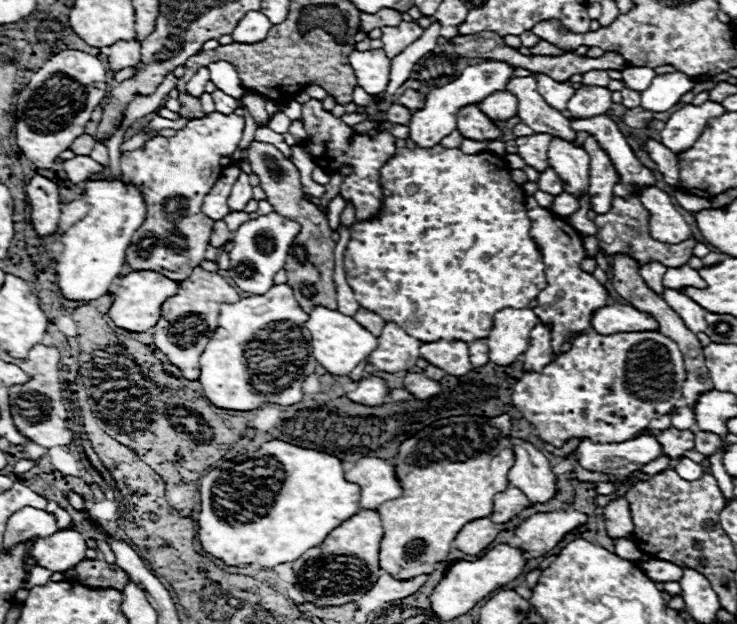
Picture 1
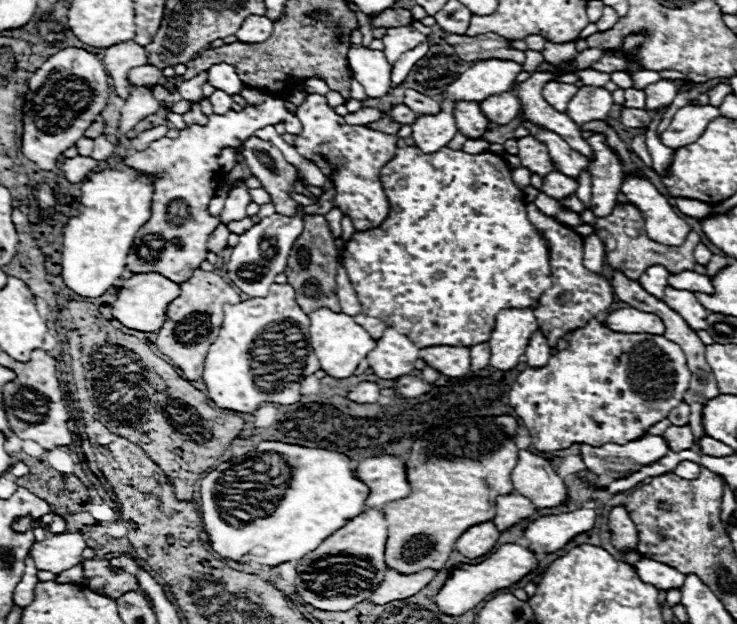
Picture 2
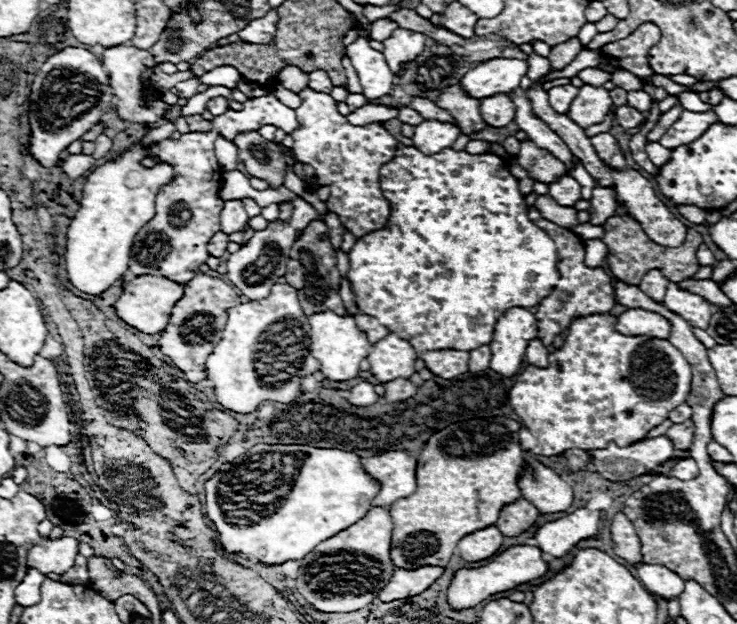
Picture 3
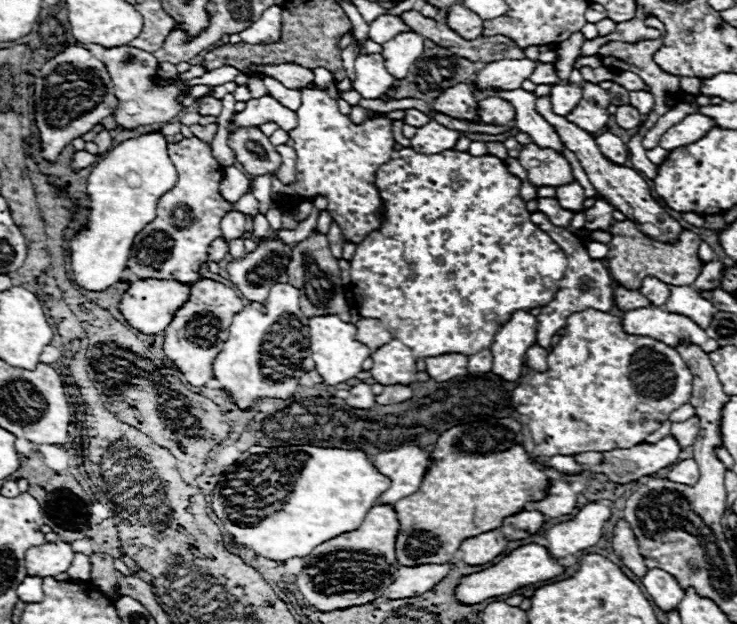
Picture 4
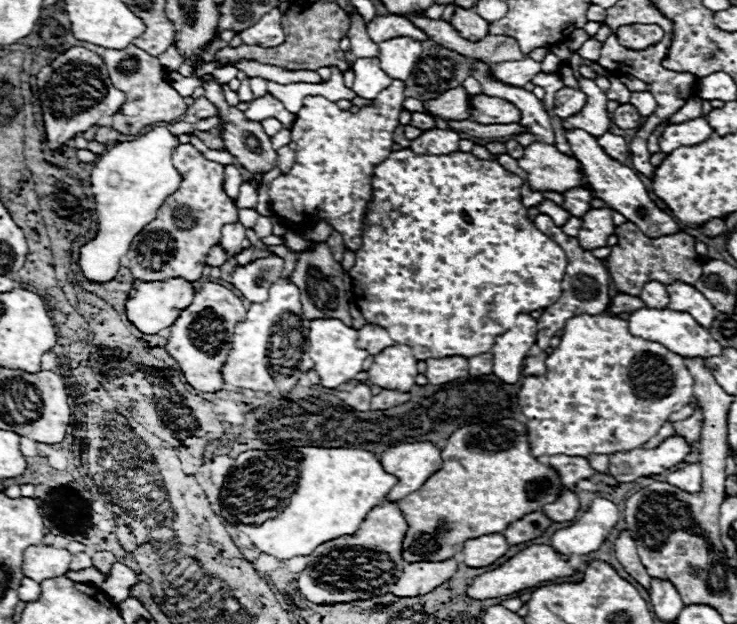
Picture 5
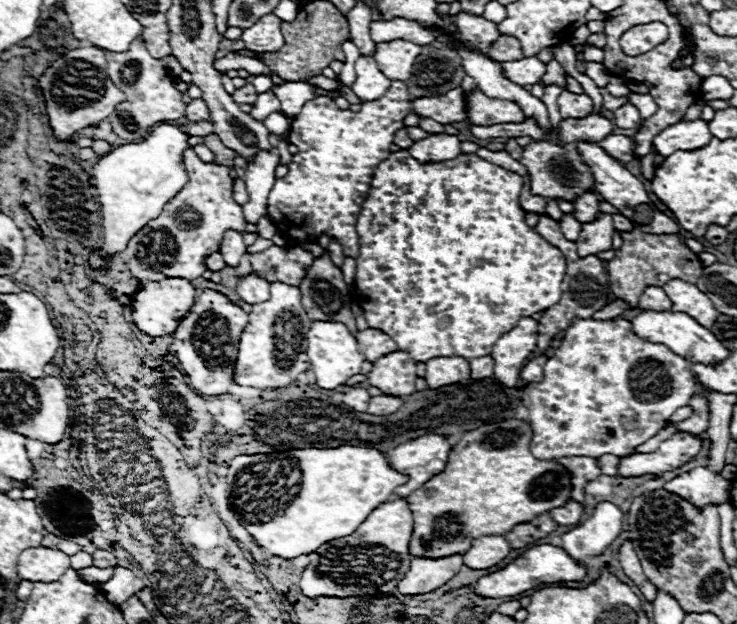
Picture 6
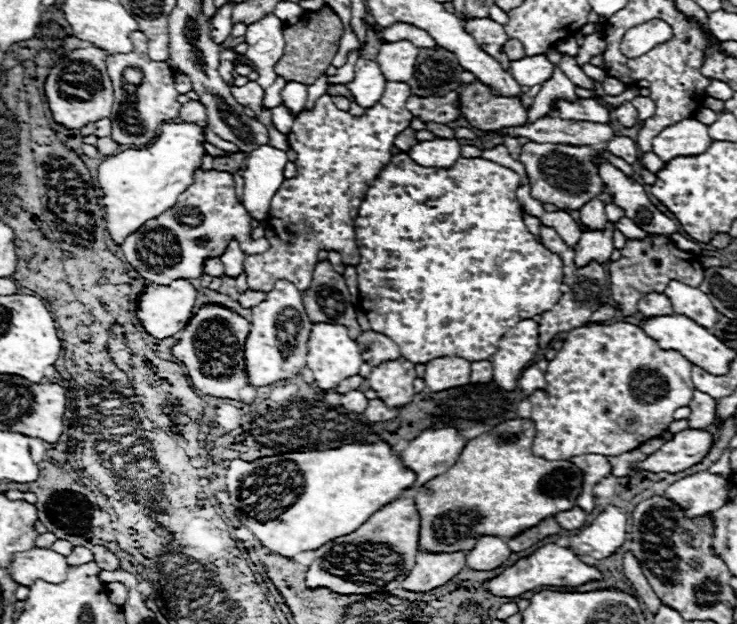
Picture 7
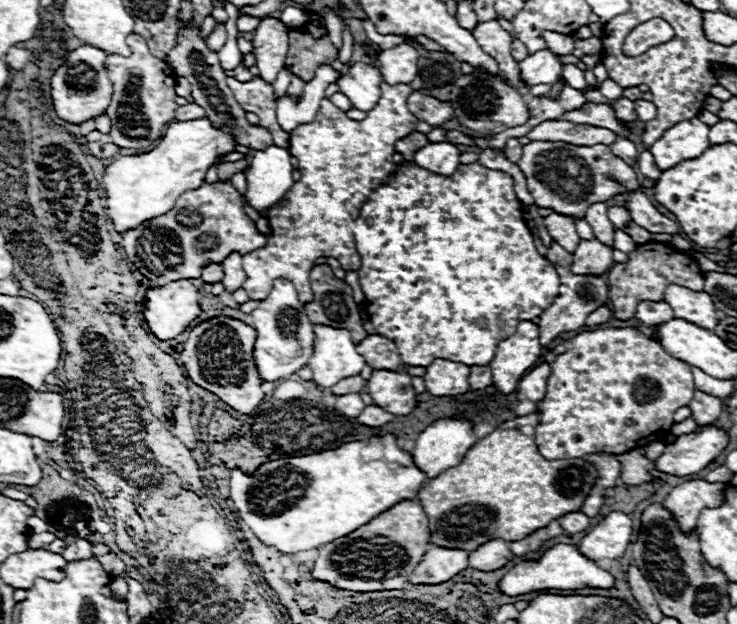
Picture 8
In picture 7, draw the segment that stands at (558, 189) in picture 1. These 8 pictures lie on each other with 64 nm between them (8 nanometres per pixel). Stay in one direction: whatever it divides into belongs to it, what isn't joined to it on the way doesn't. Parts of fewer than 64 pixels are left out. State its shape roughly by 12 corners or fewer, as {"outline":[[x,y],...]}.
{"outline":[[600,198],[584,204],[580,222],[588,228],[604,228],[608,222]]}

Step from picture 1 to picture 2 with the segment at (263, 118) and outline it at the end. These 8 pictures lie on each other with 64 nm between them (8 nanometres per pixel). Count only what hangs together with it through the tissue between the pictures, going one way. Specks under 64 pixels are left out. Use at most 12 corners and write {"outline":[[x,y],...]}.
{"outline":[[244,87],[240,95],[248,104],[260,105],[265,94],[256,89]]}

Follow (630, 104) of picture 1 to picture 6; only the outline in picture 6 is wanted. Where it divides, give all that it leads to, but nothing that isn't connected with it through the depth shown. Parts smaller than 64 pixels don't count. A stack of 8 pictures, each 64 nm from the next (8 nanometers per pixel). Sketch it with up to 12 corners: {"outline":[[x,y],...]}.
{"outline":[[630,94],[640,118],[656,114],[656,102],[650,94]]}

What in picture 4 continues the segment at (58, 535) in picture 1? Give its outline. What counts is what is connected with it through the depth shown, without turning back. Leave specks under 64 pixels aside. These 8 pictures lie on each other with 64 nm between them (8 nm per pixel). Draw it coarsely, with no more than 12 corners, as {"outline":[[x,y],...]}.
{"outline":[[46,542],[26,552],[30,576],[56,576],[74,560],[70,542]]}

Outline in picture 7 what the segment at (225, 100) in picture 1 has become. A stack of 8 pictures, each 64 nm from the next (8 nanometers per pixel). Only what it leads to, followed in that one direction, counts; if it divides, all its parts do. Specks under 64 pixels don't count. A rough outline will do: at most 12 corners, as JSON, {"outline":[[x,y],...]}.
{"outline":[[198,100],[182,104],[180,118],[206,122],[206,108]]}

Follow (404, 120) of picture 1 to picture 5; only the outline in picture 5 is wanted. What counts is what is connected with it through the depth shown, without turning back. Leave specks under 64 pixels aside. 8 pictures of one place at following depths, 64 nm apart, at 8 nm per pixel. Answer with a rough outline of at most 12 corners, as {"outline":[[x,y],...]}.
{"outline":[[412,112],[410,126],[426,130],[436,126],[430,116]]}

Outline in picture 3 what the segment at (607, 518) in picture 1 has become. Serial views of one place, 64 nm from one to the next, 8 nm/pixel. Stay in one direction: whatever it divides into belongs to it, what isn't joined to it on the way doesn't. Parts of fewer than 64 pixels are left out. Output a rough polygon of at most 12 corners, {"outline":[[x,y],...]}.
{"outline":[[622,512],[612,518],[614,552],[642,562],[636,530]]}

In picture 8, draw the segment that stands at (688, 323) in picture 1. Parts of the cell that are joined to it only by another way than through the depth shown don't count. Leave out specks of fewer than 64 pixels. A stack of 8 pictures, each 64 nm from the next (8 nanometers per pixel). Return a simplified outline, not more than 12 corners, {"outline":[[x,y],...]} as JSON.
{"outline":[[672,284],[664,300],[676,318],[712,330],[720,312],[706,292]]}

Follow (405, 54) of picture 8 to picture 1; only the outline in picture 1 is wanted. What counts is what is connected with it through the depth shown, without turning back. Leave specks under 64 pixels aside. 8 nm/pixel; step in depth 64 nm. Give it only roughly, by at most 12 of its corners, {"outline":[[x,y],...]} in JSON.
{"outline":[[402,20],[382,28],[388,58],[422,36],[416,22]]}

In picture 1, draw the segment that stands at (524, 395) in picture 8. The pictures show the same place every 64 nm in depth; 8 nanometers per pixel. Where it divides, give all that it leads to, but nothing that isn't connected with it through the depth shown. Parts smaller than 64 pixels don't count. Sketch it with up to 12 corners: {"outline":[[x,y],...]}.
{"outline":[[538,320],[520,356],[524,372],[540,372],[554,358],[550,328]]}

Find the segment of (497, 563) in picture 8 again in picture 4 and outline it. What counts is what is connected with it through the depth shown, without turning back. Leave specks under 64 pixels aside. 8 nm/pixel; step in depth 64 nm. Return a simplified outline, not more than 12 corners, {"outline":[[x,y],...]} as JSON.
{"outline":[[500,530],[482,532],[460,544],[470,566],[502,554],[508,540]]}

